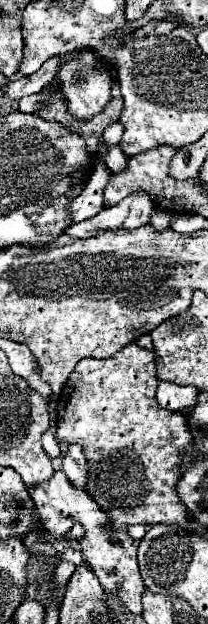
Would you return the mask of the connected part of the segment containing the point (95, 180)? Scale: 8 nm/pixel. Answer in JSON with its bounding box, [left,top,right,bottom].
[70,156,108,222]

